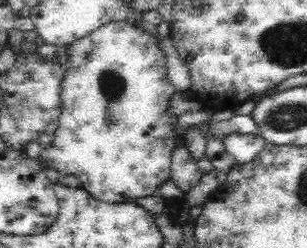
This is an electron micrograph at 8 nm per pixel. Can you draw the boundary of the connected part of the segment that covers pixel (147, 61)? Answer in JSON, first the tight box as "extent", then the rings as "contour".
{"extent":[37,21,186,204],"contour":[[[126,21],[107,22],[90,32],[90,34],[85,34],[84,38],[74,40],[74,42],[70,43],[70,46],[66,48],[66,54],[68,54],[68,60],[66,60],[65,64],[66,70],[64,72],[64,78],[62,78],[60,82],[61,114],[57,127],[51,134],[52,142],[50,142],[48,146],[42,146],[42,152],[40,152],[37,161],[45,170],[54,168],[56,172],[61,174],[75,176],[76,180],[80,182],[79,188],[81,190],[83,189],[94,200],[105,202],[106,204],[132,203],[140,198],[158,195],[160,189],[164,188],[163,184],[171,180],[172,152],[174,152],[176,148],[182,148],[182,146],[186,144],[186,140],[184,139],[185,134],[178,134],[178,130],[176,130],[178,116],[174,116],[174,114],[170,112],[170,100],[172,100],[176,88],[168,82],[167,59],[159,47],[158,38],[142,27],[137,27]]]}

